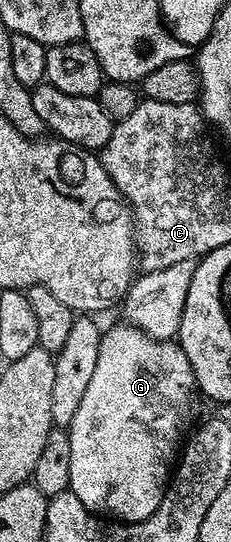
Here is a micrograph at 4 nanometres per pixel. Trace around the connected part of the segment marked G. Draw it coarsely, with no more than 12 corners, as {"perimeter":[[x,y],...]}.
{"perimeter":[[108,328],[69,426],[69,491],[157,511],[197,386],[178,342]]}

